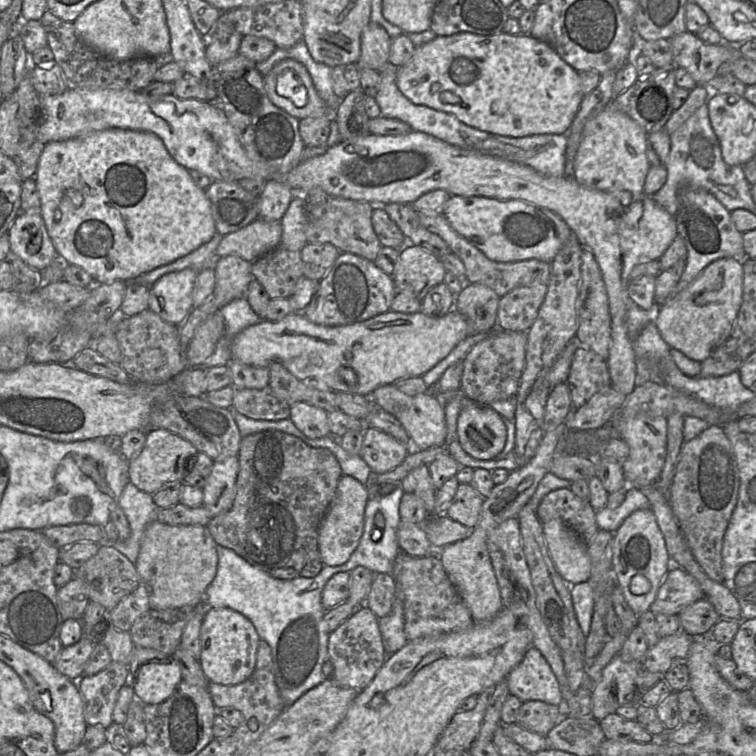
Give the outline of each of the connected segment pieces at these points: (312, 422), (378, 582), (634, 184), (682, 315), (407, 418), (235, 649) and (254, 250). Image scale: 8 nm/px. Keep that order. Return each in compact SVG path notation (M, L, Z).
M309 403L292 404L289 419L308 438L322 438L331 434L328 413Z
M375 573L369 589L366 606L370 608L377 618L388 615L397 595L397 585L391 574Z
M609 105L586 123L574 159L572 176L580 185L591 189L628 191L633 196L643 196L651 166L646 154L647 139L648 134L641 125Z
M725 257L711 262L681 292L655 307L653 322L670 348L702 362L731 334L743 296L743 262Z
M389 384L376 388L369 399L401 422L416 449L426 450L444 446L447 436L444 403L434 394L427 392L409 396L397 389L394 384Z
M207 606L201 626L200 665L209 682L237 685L254 672L260 636L252 622L241 613L226 607Z
M258 217L247 226L224 235L217 247L219 257L237 255L249 262L253 262L265 253L273 250L280 244L282 237L282 225L279 220L267 221Z

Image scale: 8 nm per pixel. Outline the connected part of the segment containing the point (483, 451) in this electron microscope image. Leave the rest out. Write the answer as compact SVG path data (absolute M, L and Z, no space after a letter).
M466 397L461 399L461 406L457 436L462 449L476 459L495 459L507 440L507 428L502 416Z

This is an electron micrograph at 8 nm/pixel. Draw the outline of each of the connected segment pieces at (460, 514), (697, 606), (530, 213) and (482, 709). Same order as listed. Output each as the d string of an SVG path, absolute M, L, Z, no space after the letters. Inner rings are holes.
M459 484L445 515L462 525L474 528L478 523L484 498L469 484Z
M702 598L691 604L679 614L681 630L691 637L699 637L711 633L720 619L708 599Z
M451 195L445 203L443 215L458 234L479 249L488 259L501 263L528 259L551 263L563 243L572 235L569 226L556 213L519 199L498 200L482 196Z
M492 690L477 695L477 704L470 711L458 711L440 736L437 746L443 750L468 750L480 733Z

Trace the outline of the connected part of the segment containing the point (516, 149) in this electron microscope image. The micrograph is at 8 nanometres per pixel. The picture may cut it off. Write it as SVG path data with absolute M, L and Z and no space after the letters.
M388 63L381 72L379 72L381 75L381 84L375 99L380 107L380 116L401 120L407 123L412 131L427 133L463 149L475 150L483 154L530 166L537 172L546 176L561 177L565 175L566 134L539 134L526 137L507 137L481 131L461 122L453 114L412 103L401 93L396 84L397 69L397 66Z

